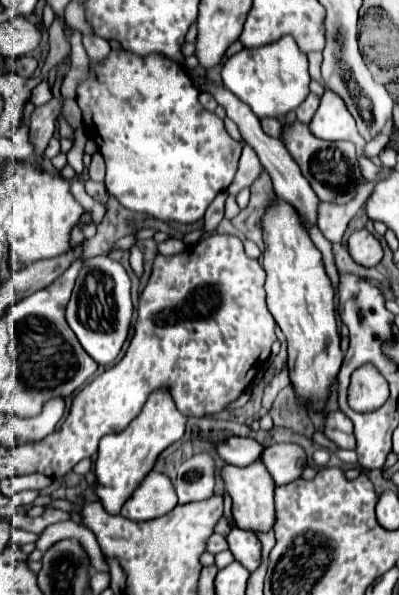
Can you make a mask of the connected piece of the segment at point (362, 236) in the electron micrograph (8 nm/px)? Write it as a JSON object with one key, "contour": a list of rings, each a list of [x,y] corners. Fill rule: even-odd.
{"contour":[[[367,230],[353,232],[349,236],[349,240],[347,240],[347,250],[349,250],[351,258],[357,264],[365,266],[365,268],[377,266],[381,262],[381,258],[383,258],[383,248],[381,248],[379,240]]]}

